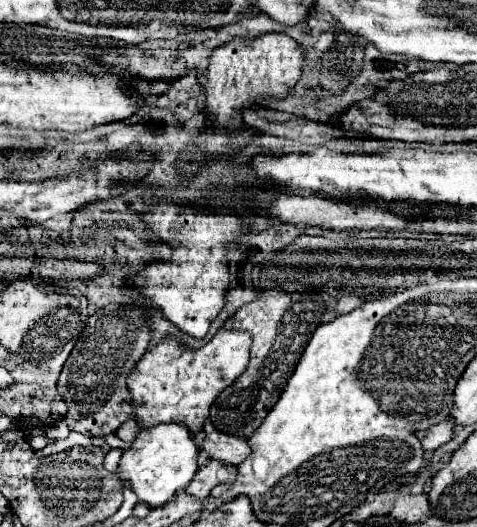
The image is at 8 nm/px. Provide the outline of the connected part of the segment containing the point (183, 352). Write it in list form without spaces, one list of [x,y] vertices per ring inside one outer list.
[[[218,329],[216,335],[200,349],[190,349],[172,335],[164,337],[138,361],[128,377],[134,417],[140,427],[146,429],[158,423],[182,423],[192,433],[198,433],[218,393],[234,383],[242,369],[246,369],[248,355],[250,333],[238,333],[238,329]]]

